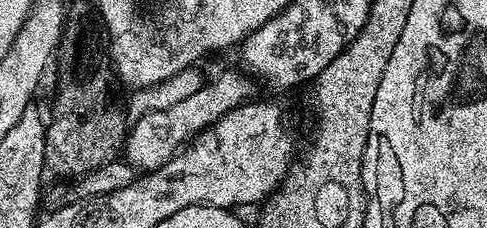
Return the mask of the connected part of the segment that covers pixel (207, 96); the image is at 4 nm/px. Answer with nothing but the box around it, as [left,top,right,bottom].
[125,72,252,171]

